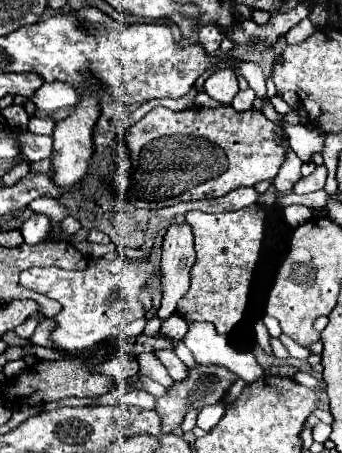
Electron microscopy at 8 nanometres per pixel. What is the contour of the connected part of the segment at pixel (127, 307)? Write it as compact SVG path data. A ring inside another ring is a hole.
M116 258L116 260L88 260L88 266L84 270L62 270L62 268L28 268L20 274L20 284L24 288L30 288L34 292L40 292L52 300L58 300L62 304L62 312L54 318L56 320L56 330L52 332L52 340L54 344L58 344L60 348L66 350L82 350L88 346L94 346L96 342L102 342L110 336L120 336L122 330L138 320L144 318L146 308L140 302L140 290L142 286L148 284L148 280L152 280L154 276L158 276L158 266L154 266L152 262L142 262L138 266L130 264L130 260L126 258Z

